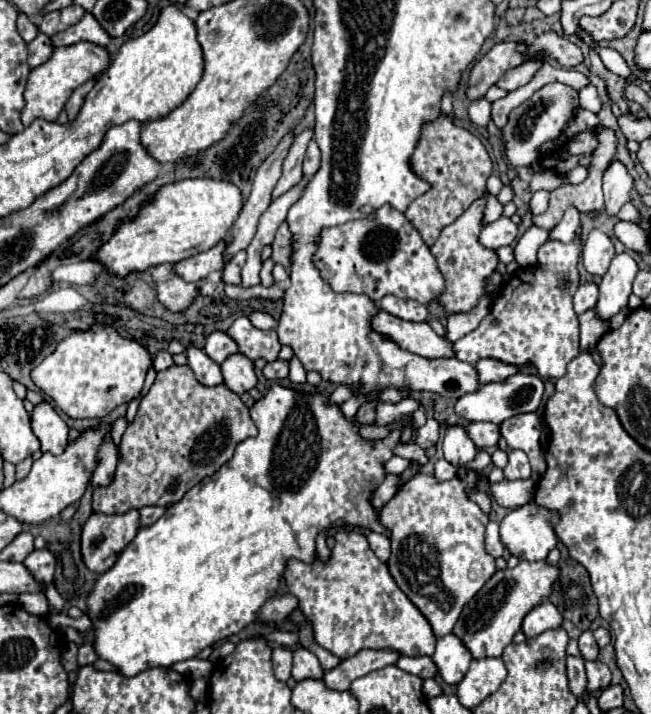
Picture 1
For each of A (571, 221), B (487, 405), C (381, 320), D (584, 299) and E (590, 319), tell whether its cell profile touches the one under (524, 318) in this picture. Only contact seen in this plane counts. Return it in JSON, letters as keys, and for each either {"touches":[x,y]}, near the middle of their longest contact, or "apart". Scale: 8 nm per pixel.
{"A":{"touches":[565,242]},"B":{"touches":[540,376]},"C":{"touches":[452,350]},"D":{"touches":[572,299]},"E":{"touches":[579,332]}}

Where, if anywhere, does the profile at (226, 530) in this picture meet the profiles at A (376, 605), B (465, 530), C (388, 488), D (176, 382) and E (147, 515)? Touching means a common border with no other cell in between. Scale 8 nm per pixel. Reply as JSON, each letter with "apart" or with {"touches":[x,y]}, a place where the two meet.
{"A":{"touches":[298,560]},"B":{"touches":[380,523]},"C":{"touches":[374,492]},"D":{"touches":[224,463]},"E":{"touches":[154,522]}}

